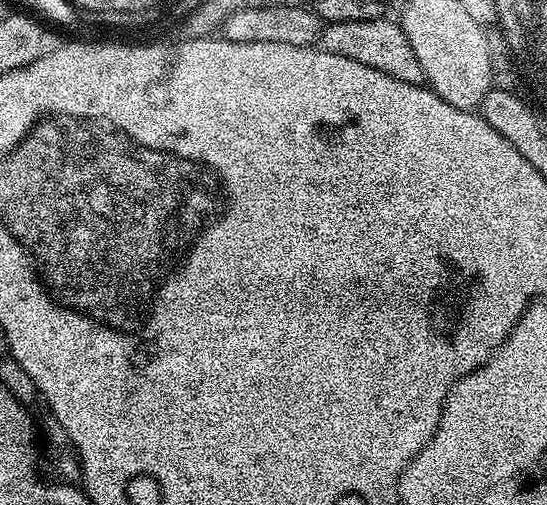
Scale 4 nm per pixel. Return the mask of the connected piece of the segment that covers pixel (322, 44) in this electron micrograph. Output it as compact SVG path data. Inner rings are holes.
M387 17L373 21L337 21L326 24L319 32L319 50L333 53L337 57L349 57L349 61L357 61L357 65L365 65L369 69L377 69L377 73L385 73L397 81L406 83L424 82L421 61L413 51L413 46L406 39L398 22L390 23Z

